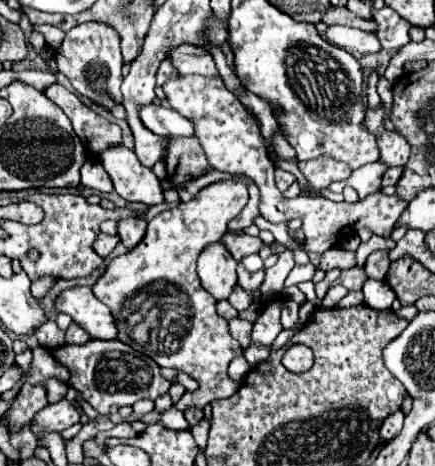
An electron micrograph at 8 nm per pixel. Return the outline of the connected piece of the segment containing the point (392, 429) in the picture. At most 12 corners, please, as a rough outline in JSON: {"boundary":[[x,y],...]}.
{"boundary":[[397,410],[381,424],[383,440],[399,436],[403,412]]}

